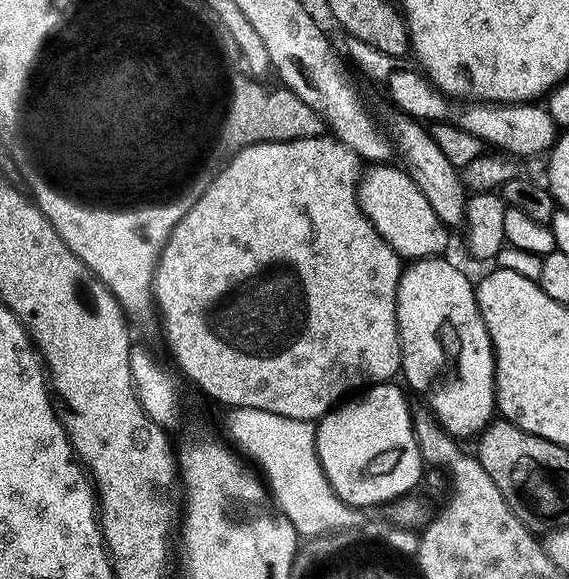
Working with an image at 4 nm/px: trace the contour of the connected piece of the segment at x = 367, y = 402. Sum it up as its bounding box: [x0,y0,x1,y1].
[314,382,424,510]

